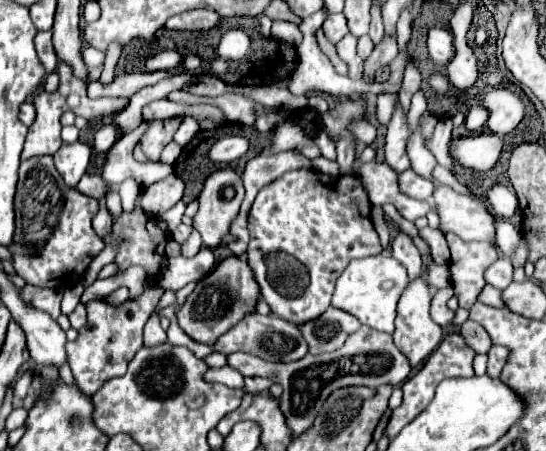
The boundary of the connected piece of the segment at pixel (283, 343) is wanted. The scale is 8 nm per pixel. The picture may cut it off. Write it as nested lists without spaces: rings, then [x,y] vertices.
[[[248,315],[240,323],[236,323],[230,331],[226,331],[216,343],[214,351],[230,355],[236,351],[244,351],[250,355],[256,355],[260,359],[272,361],[272,363],[292,363],[296,359],[302,359],[308,353],[308,345],[300,333],[300,329],[294,323],[288,323],[284,319],[278,319],[276,315]]]

